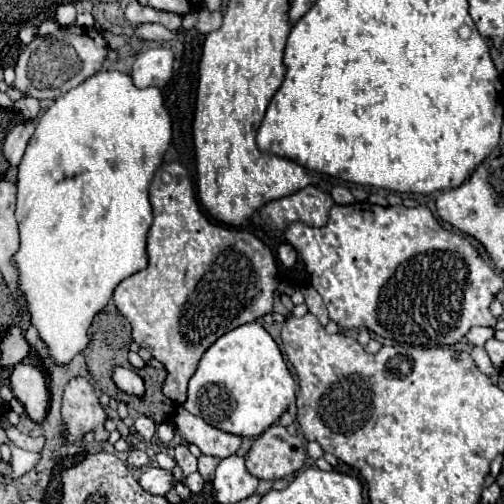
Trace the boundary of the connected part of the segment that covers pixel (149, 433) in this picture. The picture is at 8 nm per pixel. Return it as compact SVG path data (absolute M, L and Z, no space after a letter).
M141 415L141 417L135 421L135 429L137 429L137 433L139 433L145 441L151 441L151 437L153 437L153 433L155 433L155 423L153 423L149 417Z

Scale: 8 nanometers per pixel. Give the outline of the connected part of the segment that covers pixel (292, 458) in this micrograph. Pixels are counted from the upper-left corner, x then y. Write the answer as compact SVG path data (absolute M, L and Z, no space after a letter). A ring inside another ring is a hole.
M275 423L253 441L245 455L245 467L257 479L277 481L297 473L305 459L305 443L297 435L289 435L283 425Z

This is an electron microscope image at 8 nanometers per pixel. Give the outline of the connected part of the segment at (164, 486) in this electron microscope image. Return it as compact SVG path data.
M161 467L159 469L147 469L141 475L141 487L151 495L165 495L173 483L175 483L173 473L167 469L161 469Z

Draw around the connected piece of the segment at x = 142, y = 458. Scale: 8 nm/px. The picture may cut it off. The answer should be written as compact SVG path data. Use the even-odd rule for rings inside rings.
M133 449L133 451L129 451L129 459L127 459L127 465L129 465L129 467L141 469L141 467L145 467L147 463L149 463L149 457L147 457L145 451L141 451L141 449Z

